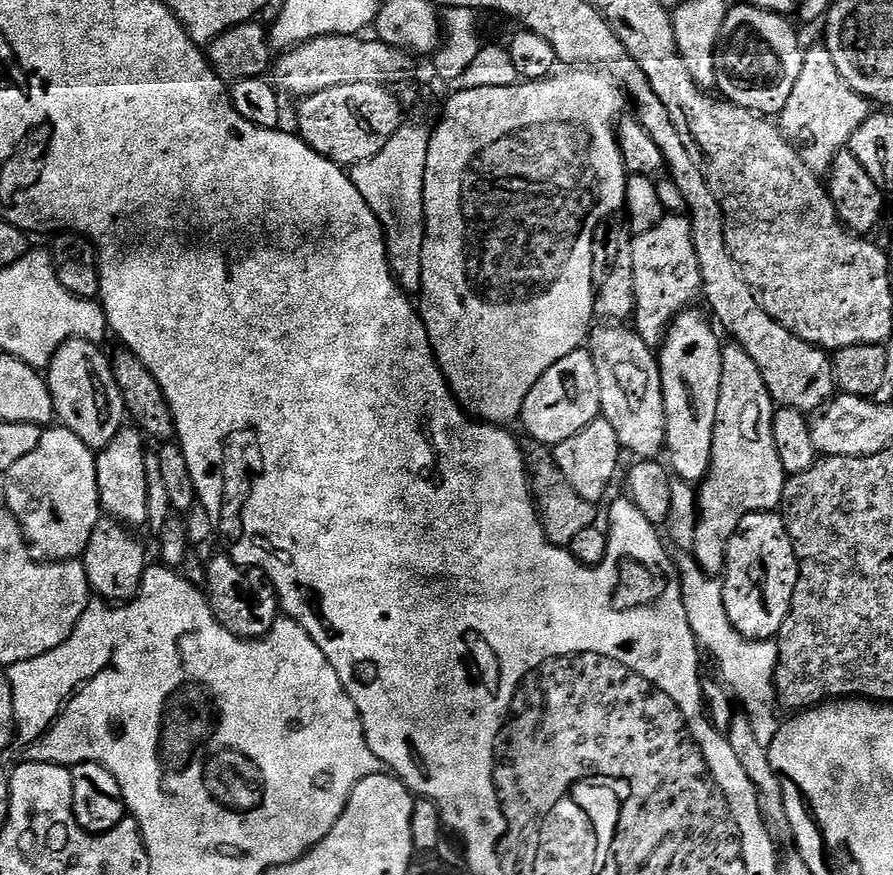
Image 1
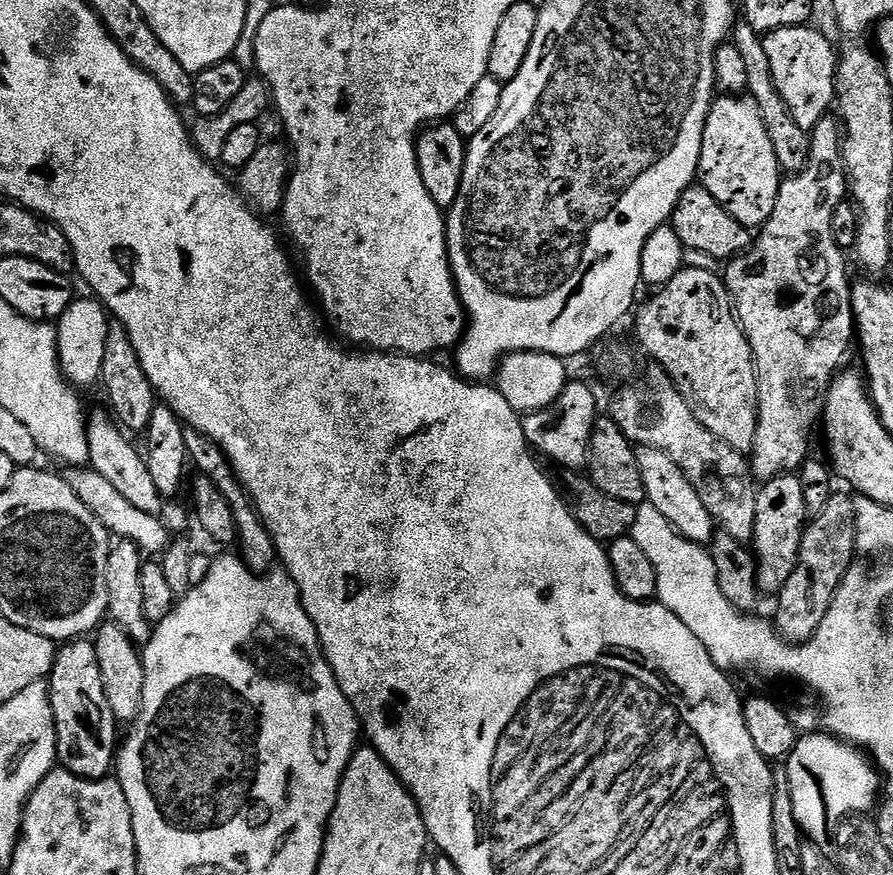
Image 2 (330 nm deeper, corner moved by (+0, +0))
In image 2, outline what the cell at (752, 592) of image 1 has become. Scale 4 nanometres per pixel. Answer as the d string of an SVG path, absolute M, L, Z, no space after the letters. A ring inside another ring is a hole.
M799 475L776 476L757 491L758 514L754 514L754 534L750 541L756 557L756 577L761 593L779 594L799 562L806 521L810 513L802 498L802 482Z

